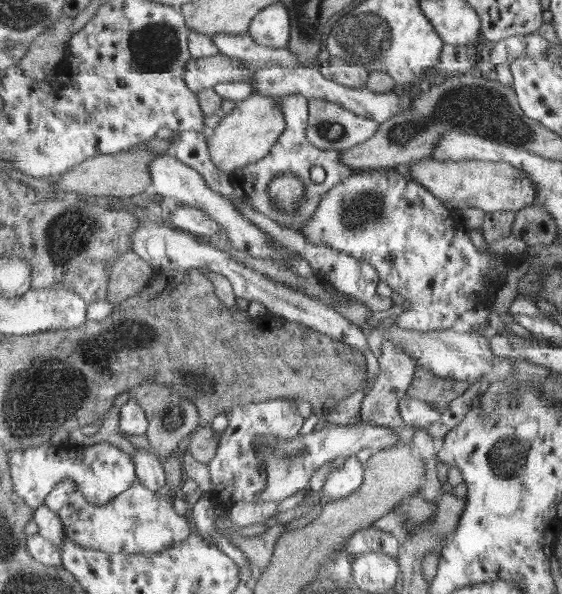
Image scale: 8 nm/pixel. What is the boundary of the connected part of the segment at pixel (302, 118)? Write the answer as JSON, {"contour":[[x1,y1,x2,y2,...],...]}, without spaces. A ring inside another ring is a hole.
{"contour":[[286,95,278,97,279,106,286,115,286,132,282,134,278,141,274,144,271,154,264,159,241,167,240,170,234,171,231,180,234,184,235,195,238,199,242,199,245,203,253,206,253,209,260,213,265,213,270,219,279,222,280,225,292,230,303,229,310,221,318,209,323,195,334,189,336,185,341,185,346,179,353,177,355,173,360,173,362,169,353,168,351,165,345,164,341,160,341,153,336,150,323,150,315,146,306,135,306,128,309,127,309,99,305,95],[319,165,326,171,326,178,323,182,314,183,310,177,312,167],[286,172,294,172,306,184,307,193,303,197,303,201,299,203,299,207,291,213,283,211,277,203,273,203,271,195,267,187,269,183,278,175]]}

